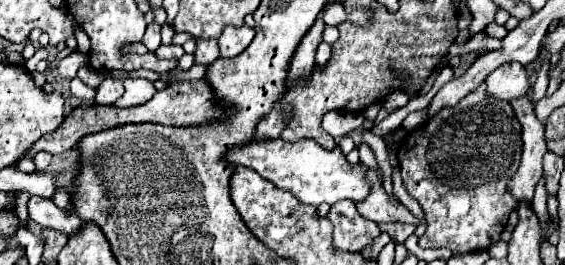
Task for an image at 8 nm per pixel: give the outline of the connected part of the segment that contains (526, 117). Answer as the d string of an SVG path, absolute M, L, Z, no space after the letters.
M527 95L513 99L511 107L523 127L523 157L517 175L509 183L509 191L519 201L531 201L535 185L543 173L543 155L547 153L547 143L543 135L545 125L537 119L533 103Z

